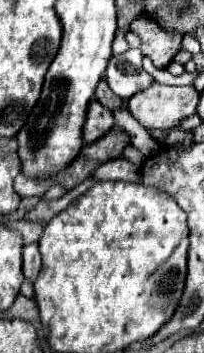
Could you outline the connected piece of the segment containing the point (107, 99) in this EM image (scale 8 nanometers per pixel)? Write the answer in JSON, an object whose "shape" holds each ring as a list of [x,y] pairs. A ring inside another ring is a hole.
{"shape":[[[102,79],[100,83],[98,83],[98,89],[96,89],[96,99],[104,105],[104,107],[108,107],[108,109],[120,109],[120,107],[124,107],[124,101],[122,99],[118,99],[112,91],[110,91],[110,87],[108,87],[108,83],[106,83],[106,79]]]}

